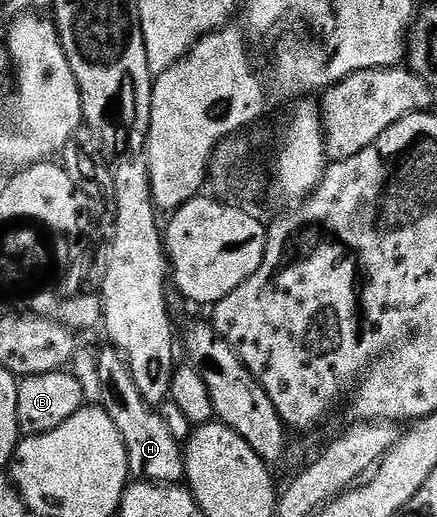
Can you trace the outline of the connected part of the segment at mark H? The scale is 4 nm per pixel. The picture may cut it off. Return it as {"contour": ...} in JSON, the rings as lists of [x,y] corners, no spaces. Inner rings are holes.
{"contour":[[[106,348],[97,358],[97,378],[101,381],[100,405],[111,416],[115,428],[119,428],[119,436],[123,436],[123,444],[127,448],[127,464],[129,473],[134,479],[156,482],[163,486],[180,483],[185,476],[185,452],[182,443],[171,436],[166,422],[154,407],[139,396],[139,388],[135,385],[135,376],[131,376],[128,360],[120,351]]]}

